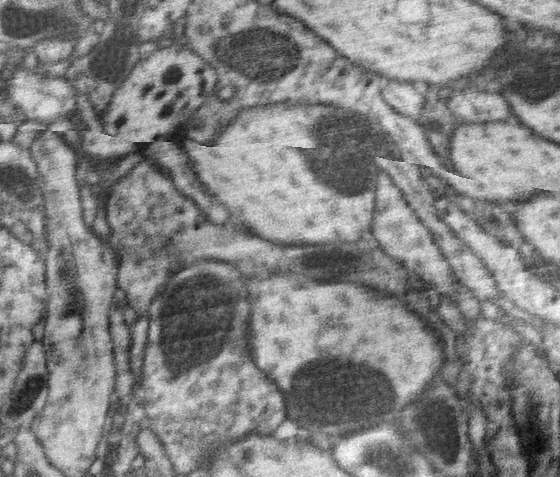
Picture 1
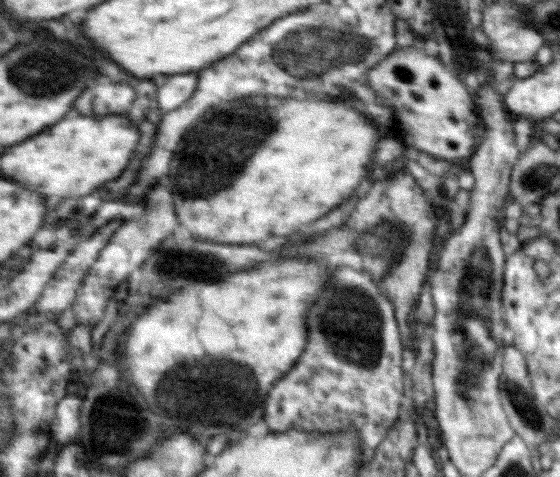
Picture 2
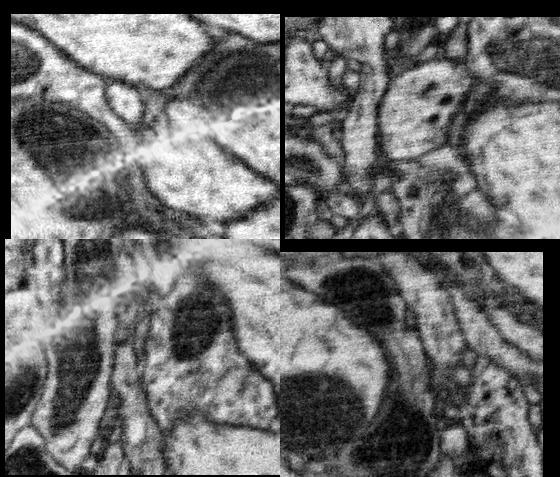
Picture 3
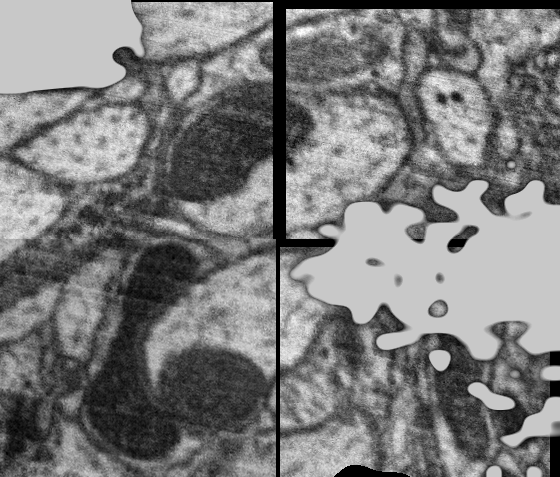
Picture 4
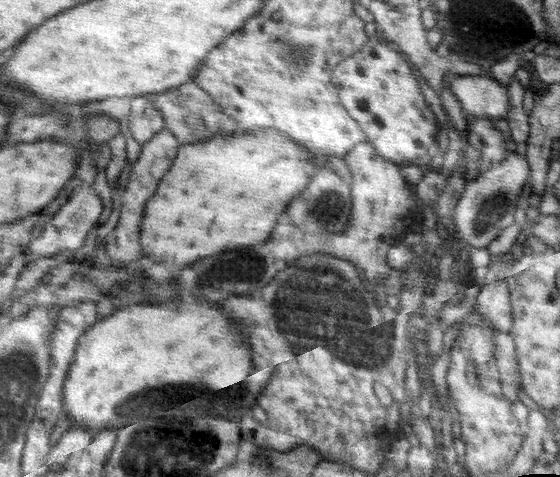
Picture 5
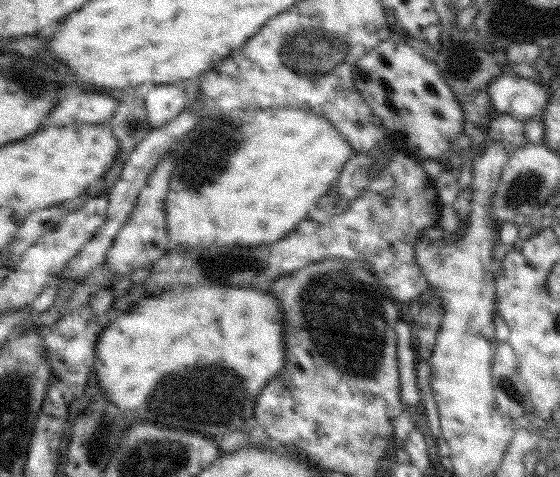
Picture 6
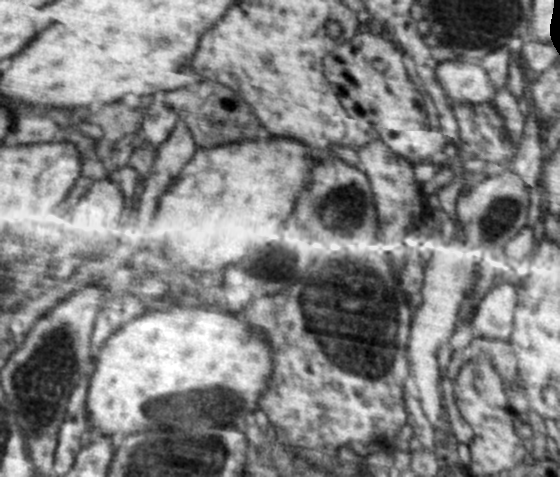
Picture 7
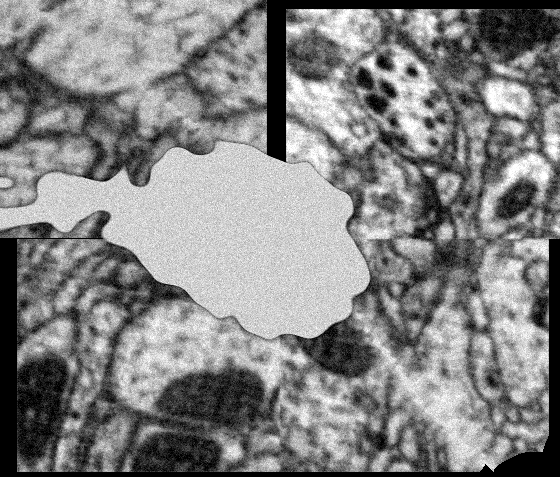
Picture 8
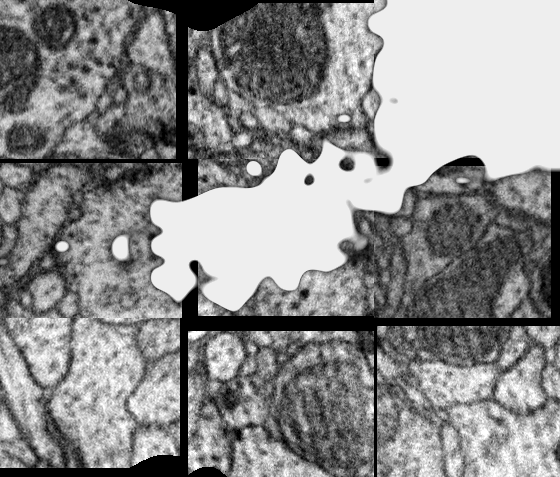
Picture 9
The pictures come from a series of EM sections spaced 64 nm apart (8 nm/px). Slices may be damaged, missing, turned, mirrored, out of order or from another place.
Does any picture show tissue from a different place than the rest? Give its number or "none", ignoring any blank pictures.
9

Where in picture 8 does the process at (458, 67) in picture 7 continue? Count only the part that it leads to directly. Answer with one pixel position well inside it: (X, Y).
(508, 99)

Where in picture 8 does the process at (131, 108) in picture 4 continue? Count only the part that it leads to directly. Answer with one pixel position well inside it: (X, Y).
(26, 177)

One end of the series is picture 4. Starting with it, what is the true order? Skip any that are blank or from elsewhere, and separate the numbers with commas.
4, 3, 2, 1, 6, 8, 5, 7

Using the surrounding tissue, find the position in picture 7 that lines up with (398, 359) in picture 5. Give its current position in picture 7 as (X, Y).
(403, 371)

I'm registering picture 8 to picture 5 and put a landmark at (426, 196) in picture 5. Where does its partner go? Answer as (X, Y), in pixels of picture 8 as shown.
(440, 194)

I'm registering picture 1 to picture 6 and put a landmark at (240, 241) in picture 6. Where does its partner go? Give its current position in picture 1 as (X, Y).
(305, 239)

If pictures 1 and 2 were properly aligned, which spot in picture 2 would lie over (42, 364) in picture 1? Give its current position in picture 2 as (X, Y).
(503, 366)

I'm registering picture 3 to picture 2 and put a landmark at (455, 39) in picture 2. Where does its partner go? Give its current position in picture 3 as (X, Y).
(410, 40)

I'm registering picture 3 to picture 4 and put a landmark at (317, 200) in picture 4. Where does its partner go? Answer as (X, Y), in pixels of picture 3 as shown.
(543, 204)

